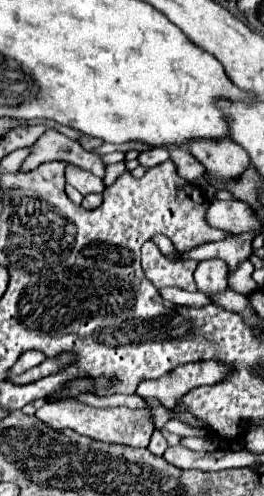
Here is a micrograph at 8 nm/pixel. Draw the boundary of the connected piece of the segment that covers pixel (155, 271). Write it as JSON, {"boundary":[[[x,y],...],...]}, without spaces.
{"boundary":[[[150,240],[142,246],[144,274],[156,288],[178,286],[188,292],[194,292],[196,290],[196,282],[192,278],[194,266],[196,266],[194,260],[178,260],[178,262],[168,260]]]}

